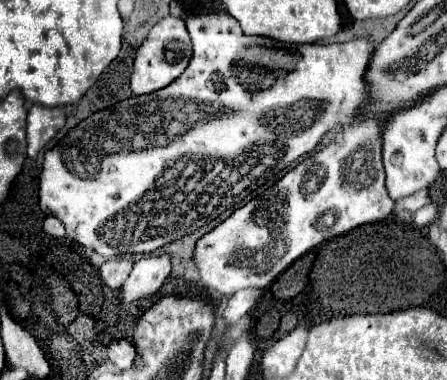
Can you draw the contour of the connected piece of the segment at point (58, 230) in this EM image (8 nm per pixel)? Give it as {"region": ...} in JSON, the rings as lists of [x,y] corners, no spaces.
{"region":[[[48,215],[46,217],[46,221],[44,221],[44,231],[48,233],[48,235],[52,235],[52,237],[64,237],[66,233],[64,233],[64,223],[58,219],[58,217],[54,217],[54,215]]]}

